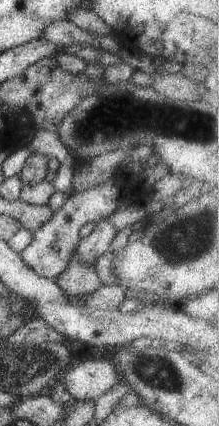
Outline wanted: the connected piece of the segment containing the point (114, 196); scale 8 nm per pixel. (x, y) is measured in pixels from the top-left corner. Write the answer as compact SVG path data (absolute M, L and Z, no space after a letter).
M110 180L99 186L91 187L85 191L79 191L66 198L61 209L55 212L50 221L44 223L33 233L31 243L20 253L25 265L29 265L39 277L55 280L62 271L70 265L71 255L75 255L79 243L79 229L85 223L92 220L97 221L97 217L113 213L121 201L123 189L119 183Z

